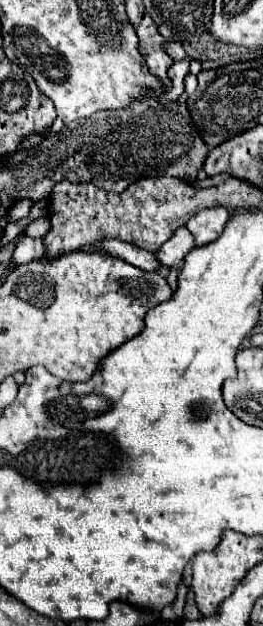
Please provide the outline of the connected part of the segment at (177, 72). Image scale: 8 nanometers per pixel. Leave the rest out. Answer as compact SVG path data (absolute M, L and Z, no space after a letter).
M184 58L184 60L176 60L172 66L170 66L170 76L172 76L172 90L170 92L166 92L164 96L160 96L160 100L166 100L166 102L170 102L170 100L174 100L174 98L178 98L182 92L184 92L184 76L188 74L188 70L190 70L190 62Z

